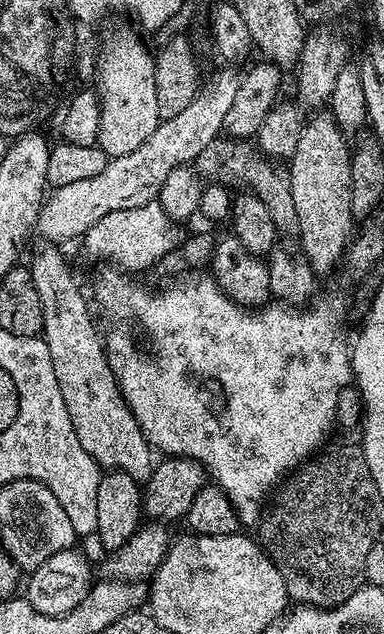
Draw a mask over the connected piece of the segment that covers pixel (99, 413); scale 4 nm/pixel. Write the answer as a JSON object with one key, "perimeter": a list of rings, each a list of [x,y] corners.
{"perimeter":[[[51,243],[42,247],[44,249],[37,250],[35,258],[29,261],[29,268],[33,275],[33,287],[37,287],[37,296],[41,298],[41,336],[49,347],[53,375],[57,375],[61,399],[65,399],[65,411],[69,411],[69,419],[73,419],[73,431],[77,431],[81,447],[93,455],[100,470],[124,473],[135,481],[146,482],[152,473],[153,450],[109,367],[101,329],[93,316],[88,294],[86,297],[79,290],[71,265],[59,250],[62,248]]]}

